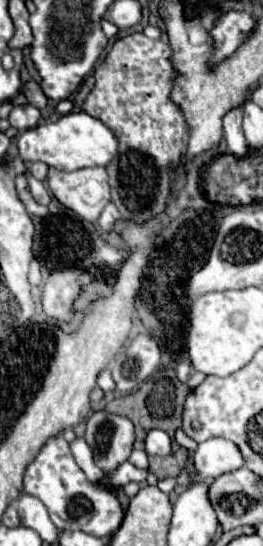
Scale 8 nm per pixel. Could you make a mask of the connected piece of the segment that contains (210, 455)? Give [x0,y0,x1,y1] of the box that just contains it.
[194,438,244,482]

